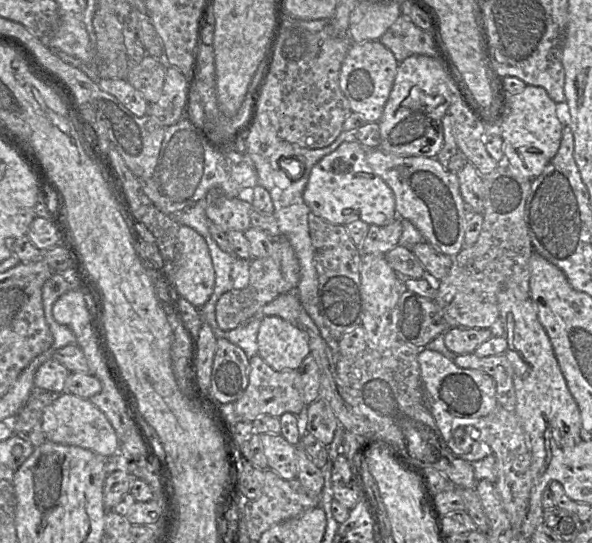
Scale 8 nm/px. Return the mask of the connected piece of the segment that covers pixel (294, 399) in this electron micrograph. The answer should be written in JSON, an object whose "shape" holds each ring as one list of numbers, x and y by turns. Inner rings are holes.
{"shape":[[260,356,250,358,249,383,243,395,234,402,235,413,239,421,252,422,258,416,280,417,284,413,300,415,305,403,299,391,299,376,294,371,276,371]]}

